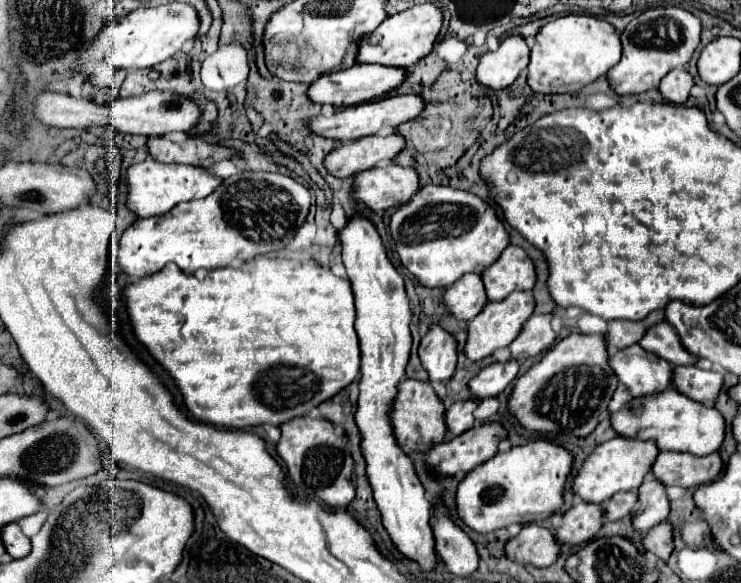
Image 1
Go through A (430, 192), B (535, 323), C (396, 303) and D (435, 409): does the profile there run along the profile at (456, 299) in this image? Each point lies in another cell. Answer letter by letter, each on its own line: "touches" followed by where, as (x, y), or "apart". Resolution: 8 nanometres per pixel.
A: touches (462, 276)
B: apart
C: apart
D: apart

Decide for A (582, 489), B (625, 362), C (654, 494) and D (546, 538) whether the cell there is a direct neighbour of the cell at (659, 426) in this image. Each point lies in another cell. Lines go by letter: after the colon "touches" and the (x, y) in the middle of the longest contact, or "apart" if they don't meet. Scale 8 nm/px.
A: touches (640, 440)
B: touches (652, 392)
C: apart
D: apart

